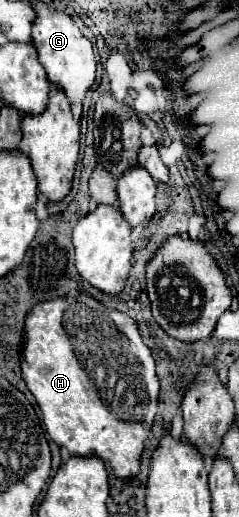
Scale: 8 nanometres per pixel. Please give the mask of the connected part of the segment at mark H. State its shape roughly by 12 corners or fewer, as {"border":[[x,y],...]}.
{"border":[[39,302],[23,380],[47,434],[121,480],[157,414],[137,324]]}

